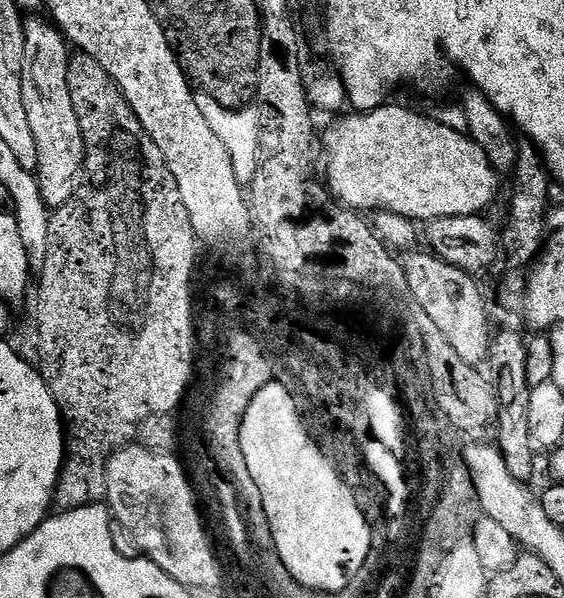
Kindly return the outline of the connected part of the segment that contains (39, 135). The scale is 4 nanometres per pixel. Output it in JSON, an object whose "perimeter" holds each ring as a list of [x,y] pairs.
{"perimeter":[[[28,17],[24,19],[24,64],[22,65],[22,102],[26,105],[26,118],[30,120],[30,129],[34,133],[34,141],[38,144],[38,169],[35,177],[40,186],[40,192],[44,198],[44,203],[50,209],[55,209],[66,205],[66,201],[70,201],[70,197],[74,197],[74,193],[78,193],[81,183],[84,181],[84,138],[82,137],[82,129],[78,125],[78,113],[74,113],[74,101],[70,101],[70,85],[66,81],[66,69],[68,68],[68,56],[70,54],[69,44],[63,35],[47,18],[36,19],[40,17]]]}

